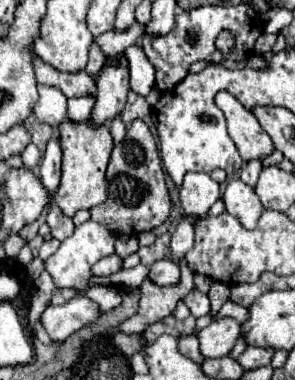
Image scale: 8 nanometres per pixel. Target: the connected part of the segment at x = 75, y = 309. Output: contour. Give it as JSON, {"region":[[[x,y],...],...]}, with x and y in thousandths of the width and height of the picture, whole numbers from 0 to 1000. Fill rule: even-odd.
{"region":[[[258,774],[244,789],[231,789],[210,805],[169,800],[142,821],[142,853],[176,895],[217,900],[231,884],[244,884],[271,863],[292,863],[298,853],[325,847],[339,826],[346,821],[325,795],[312,795],[292,779]]]}

